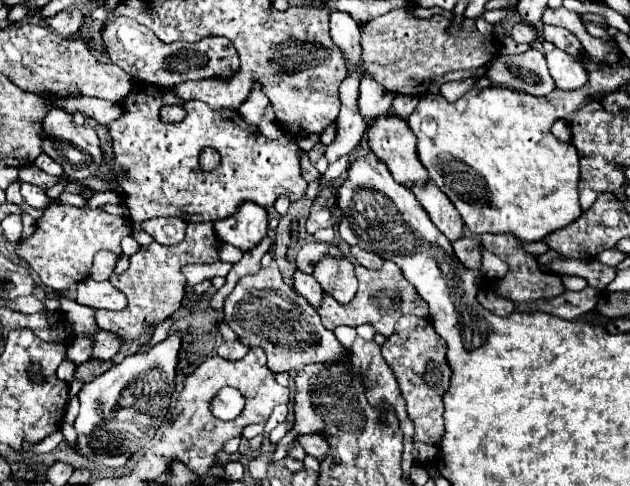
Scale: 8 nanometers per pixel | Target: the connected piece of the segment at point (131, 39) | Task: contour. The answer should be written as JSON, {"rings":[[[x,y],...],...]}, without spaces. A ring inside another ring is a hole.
{"rings":[[[108,17],[104,27],[104,45],[114,65],[122,67],[132,79],[156,87],[172,87],[182,81],[216,75],[232,77],[240,67],[236,49],[224,37],[206,37],[198,43],[162,43],[148,27],[128,17]]]}

